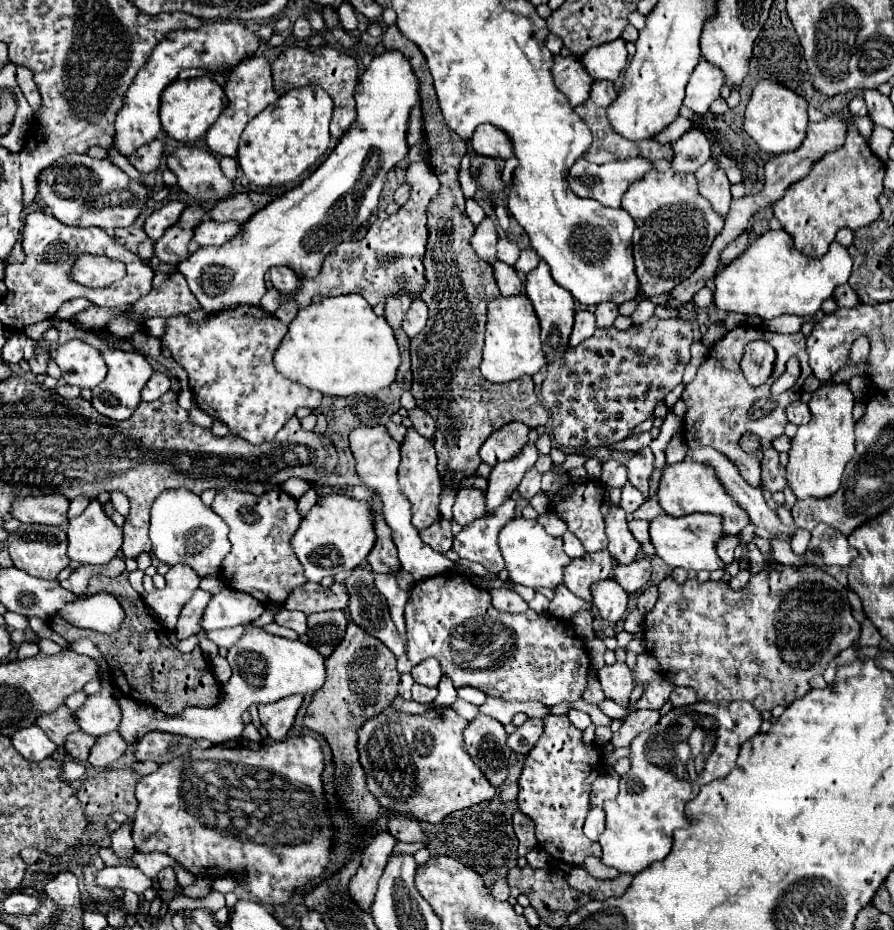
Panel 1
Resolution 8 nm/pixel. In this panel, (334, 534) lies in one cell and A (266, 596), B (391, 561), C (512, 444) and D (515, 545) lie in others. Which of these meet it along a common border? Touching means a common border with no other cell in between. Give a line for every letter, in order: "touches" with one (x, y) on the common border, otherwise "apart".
A: touches (295, 553)
B: touches (375, 537)
C: apart
D: apart

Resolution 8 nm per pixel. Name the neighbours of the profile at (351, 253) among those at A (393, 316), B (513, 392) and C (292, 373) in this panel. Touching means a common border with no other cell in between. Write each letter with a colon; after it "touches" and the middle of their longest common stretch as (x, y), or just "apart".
A: touches (399, 295)
B: touches (427, 226)
C: touches (350, 293)

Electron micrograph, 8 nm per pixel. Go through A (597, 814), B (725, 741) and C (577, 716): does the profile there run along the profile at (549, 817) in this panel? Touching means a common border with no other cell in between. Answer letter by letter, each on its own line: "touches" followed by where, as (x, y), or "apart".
A: touches (583, 830)
B: touches (600, 850)
C: touches (573, 723)

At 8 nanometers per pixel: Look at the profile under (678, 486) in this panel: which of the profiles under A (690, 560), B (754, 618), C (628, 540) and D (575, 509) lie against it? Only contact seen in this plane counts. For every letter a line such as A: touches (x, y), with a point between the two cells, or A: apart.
A: touches (701, 512)
B: apart
C: apart
D: apart

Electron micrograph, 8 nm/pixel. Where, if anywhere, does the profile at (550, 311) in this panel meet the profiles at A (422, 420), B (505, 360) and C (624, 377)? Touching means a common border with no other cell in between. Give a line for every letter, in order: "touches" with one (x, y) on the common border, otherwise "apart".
A: apart
B: touches (538, 324)
C: touches (560, 357)

